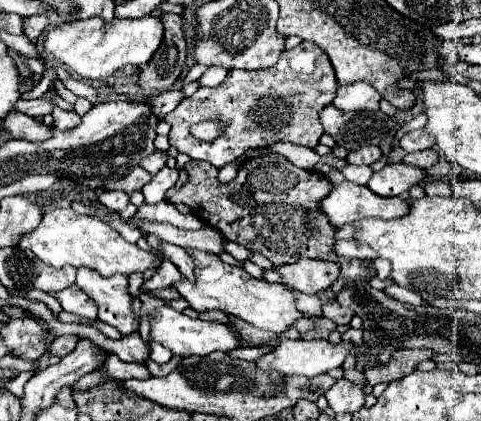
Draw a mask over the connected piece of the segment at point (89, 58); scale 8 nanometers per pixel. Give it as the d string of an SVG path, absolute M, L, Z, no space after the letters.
M94 16L50 30L44 40L44 54L46 58L60 58L60 62L68 66L70 74L80 80L104 80L126 64L148 64L162 40L164 26L156 16L144 16L140 20L114 18L114 22L104 22L102 18Z

